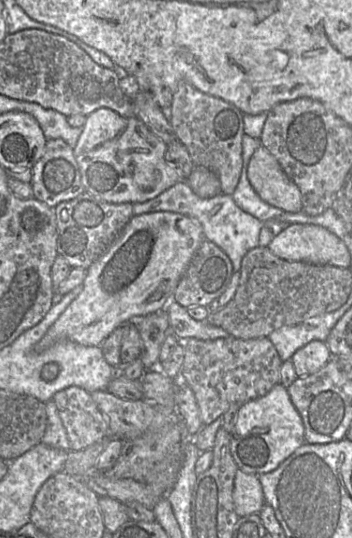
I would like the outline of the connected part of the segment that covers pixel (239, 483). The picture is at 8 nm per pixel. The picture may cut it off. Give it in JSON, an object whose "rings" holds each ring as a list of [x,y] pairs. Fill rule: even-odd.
{"rings":[[[238,468],[234,480],[233,502],[239,517],[260,513],[266,501],[258,475],[245,473]]]}

